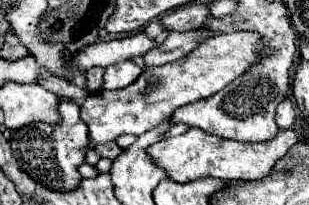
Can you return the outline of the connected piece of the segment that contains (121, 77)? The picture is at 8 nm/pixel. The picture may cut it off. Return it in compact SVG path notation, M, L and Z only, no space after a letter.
M124 62L124 64L112 64L104 72L104 88L108 90L118 90L128 84L132 84L140 76L142 68L138 68L134 62Z

